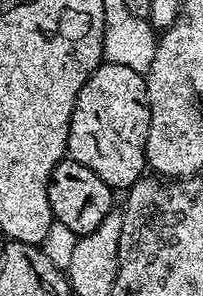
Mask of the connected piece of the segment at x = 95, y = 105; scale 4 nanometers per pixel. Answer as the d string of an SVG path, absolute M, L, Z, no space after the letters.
M101 62L100 68L82 85L78 101L74 101L74 113L70 117L67 154L86 169L98 173L102 181L113 189L133 187L146 171L146 137L150 129L150 105L148 104L148 85L145 76L126 69L126 65Z

